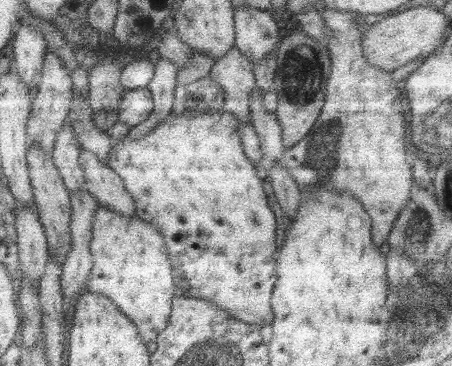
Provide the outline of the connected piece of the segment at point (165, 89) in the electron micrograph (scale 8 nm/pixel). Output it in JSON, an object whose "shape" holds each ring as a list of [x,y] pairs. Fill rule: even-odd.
{"shape":[[[159,58],[153,65],[153,75],[145,89],[150,92],[153,103],[150,115],[137,126],[130,127],[127,137],[131,140],[141,138],[153,130],[171,113],[177,68],[170,61]]]}

